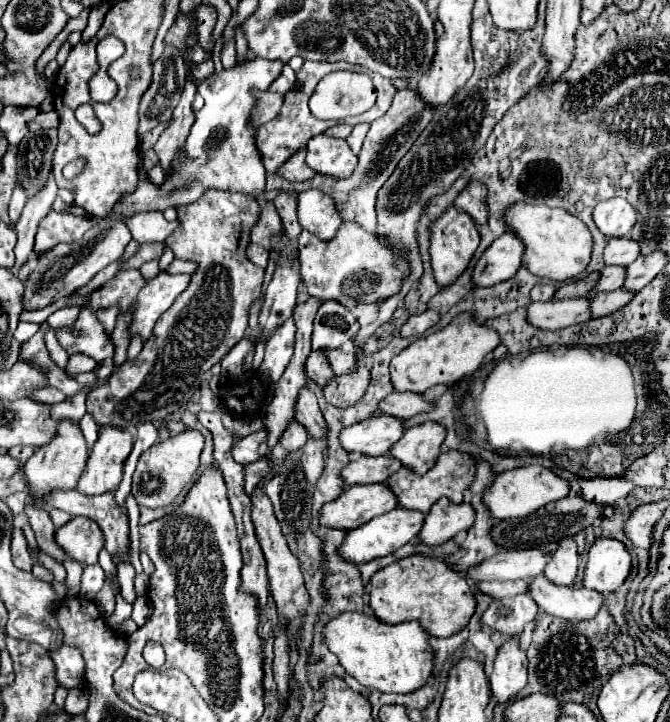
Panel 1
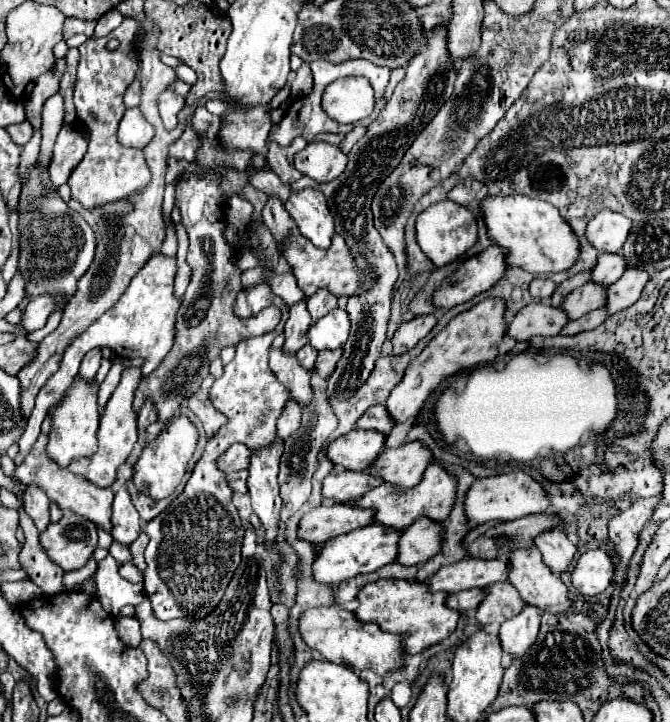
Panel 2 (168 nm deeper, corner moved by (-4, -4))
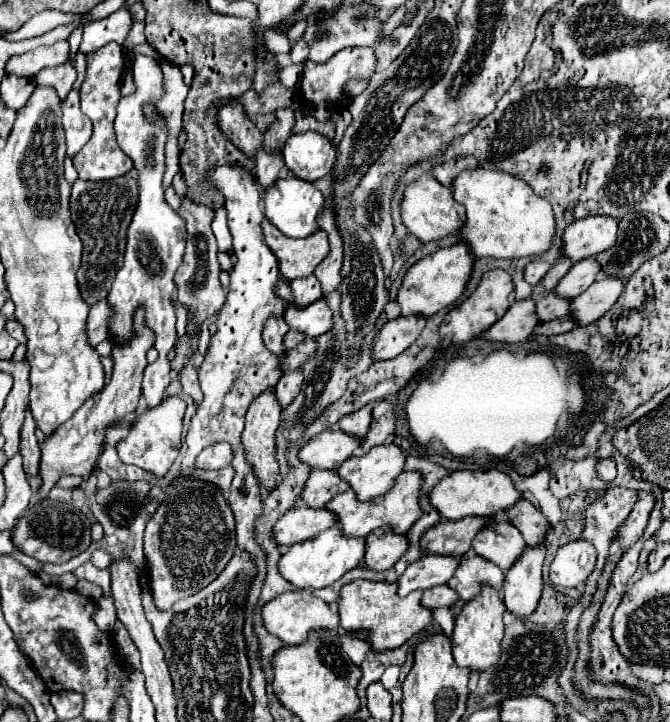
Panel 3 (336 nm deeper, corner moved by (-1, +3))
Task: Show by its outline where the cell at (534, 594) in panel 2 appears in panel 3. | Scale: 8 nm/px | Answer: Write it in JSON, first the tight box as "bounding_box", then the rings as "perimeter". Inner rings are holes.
{"bounding_box":[472,514,528,572],"perimeter":[[[498,514],[492,526],[476,534],[472,548],[478,552],[478,556],[494,562],[502,572],[506,572],[516,558],[526,552],[528,544],[524,542],[522,534],[518,534],[518,528]]]}

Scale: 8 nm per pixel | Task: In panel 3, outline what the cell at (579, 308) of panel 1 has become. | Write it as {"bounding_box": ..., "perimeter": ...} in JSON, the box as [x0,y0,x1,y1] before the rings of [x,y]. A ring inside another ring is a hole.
{"bounding_box":[482,300,538,344],"perimeter":[[[518,300],[514,302],[508,312],[486,332],[482,332],[482,338],[492,340],[492,342],[502,342],[502,344],[518,344],[524,342],[532,336],[534,326],[538,326],[538,316],[536,316],[536,304],[534,300]]]}

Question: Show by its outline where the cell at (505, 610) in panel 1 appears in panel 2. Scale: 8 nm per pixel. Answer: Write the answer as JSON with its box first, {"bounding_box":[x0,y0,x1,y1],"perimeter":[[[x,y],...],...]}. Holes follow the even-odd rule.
{"bounding_box":[475,583,525,625],"perimeter":[[[493,583],[485,587],[485,599],[479,603],[475,619],[481,625],[501,623],[509,617],[515,617],[525,607],[525,601],[519,597],[517,589],[509,583]]]}

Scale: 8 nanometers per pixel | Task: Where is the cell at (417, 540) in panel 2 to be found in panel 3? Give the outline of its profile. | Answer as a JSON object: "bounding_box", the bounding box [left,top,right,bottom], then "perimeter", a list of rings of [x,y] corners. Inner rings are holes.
{"bounding_box":[366,530,406,570],"perimeter":[[[374,530],[366,536],[366,566],[372,570],[388,570],[406,554],[406,534],[394,534],[392,530]]]}

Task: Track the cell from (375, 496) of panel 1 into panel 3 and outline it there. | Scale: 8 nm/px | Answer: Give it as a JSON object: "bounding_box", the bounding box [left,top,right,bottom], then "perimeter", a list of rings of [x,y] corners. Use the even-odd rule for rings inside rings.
{"bounding_box":[274,506,334,546],"perimeter":[[[298,506],[288,510],[274,526],[274,538],[280,546],[292,546],[296,542],[310,540],[322,530],[334,526],[334,514],[326,508],[312,510],[310,506]]]}

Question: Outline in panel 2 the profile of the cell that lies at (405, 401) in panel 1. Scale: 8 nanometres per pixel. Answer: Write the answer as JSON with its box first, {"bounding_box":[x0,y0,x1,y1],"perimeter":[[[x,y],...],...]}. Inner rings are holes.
{"bounding_box":[355,405,393,435],"perimeter":[[[375,405],[375,407],[369,407],[365,411],[365,415],[357,421],[355,427],[357,429],[371,429],[371,431],[379,431],[383,435],[389,435],[389,431],[393,429],[393,421],[389,421],[389,415],[385,413],[383,405]]]}

